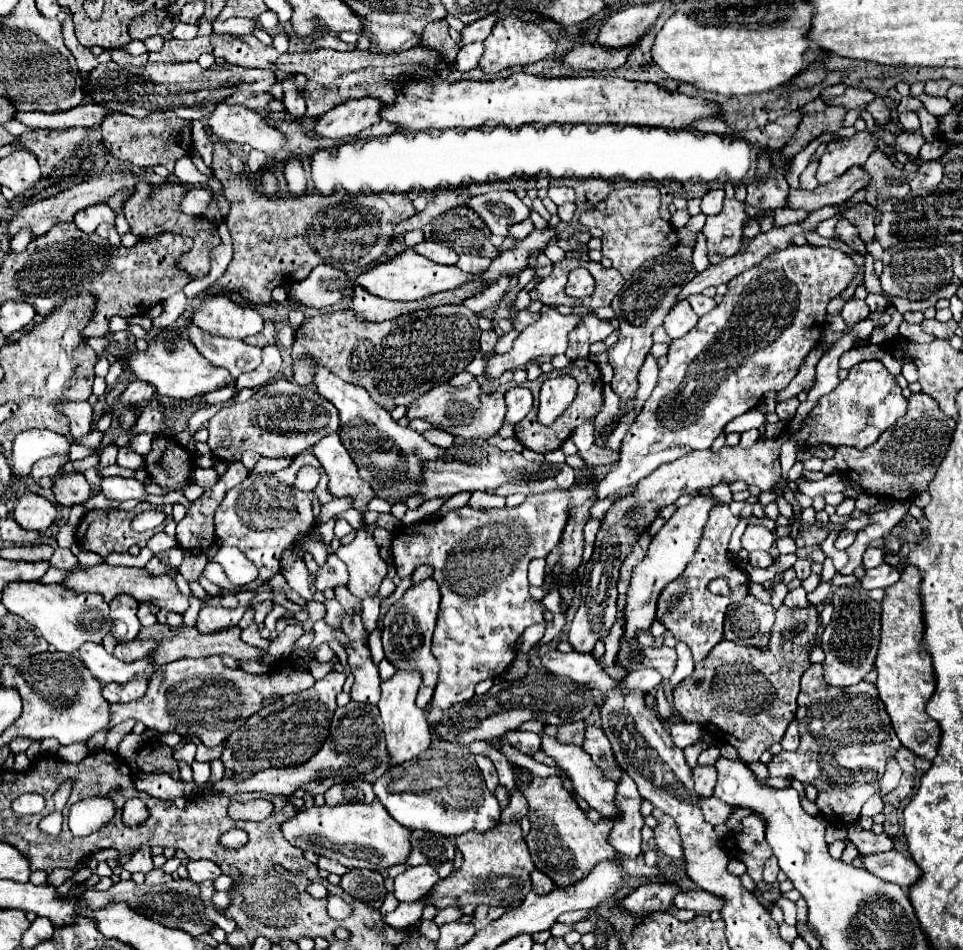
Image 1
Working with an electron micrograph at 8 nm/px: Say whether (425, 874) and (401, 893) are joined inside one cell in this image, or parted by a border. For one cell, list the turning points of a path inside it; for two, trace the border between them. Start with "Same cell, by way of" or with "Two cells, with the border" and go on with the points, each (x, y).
Same cell, by way of (414, 885)

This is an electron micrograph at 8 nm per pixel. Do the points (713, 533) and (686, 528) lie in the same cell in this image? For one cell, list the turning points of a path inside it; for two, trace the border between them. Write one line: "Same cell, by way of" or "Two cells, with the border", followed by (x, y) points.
Two cells, with the border (686, 569), (694, 557), (695, 551), (699, 548), (703, 529), (708, 521), (709, 511), (717, 503)

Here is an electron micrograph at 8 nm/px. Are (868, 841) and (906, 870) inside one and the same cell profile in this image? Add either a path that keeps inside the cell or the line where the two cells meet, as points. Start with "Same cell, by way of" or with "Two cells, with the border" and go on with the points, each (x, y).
Two cells, with the border (862, 854), (885, 852), (894, 850), (896, 848)

